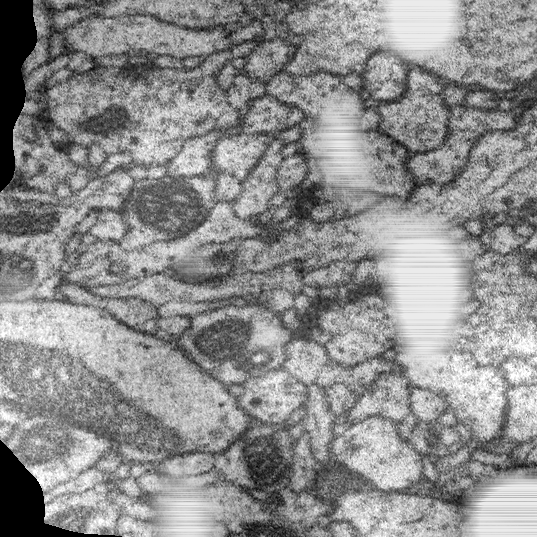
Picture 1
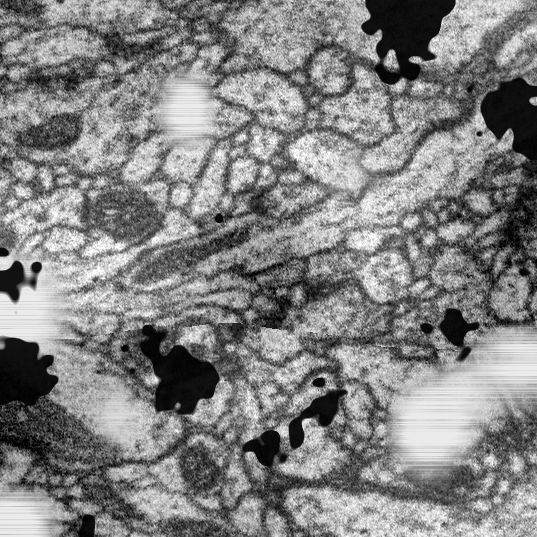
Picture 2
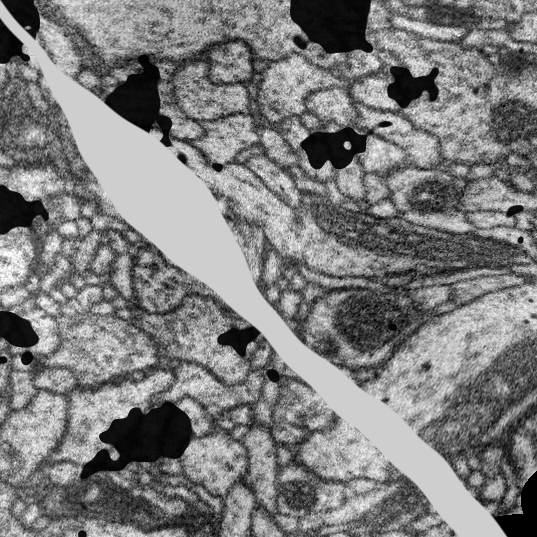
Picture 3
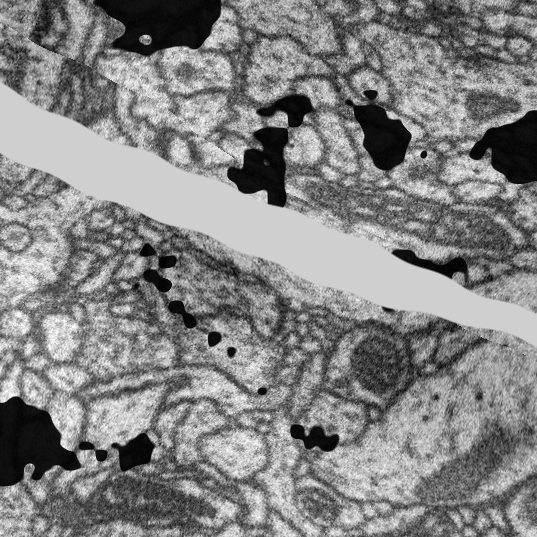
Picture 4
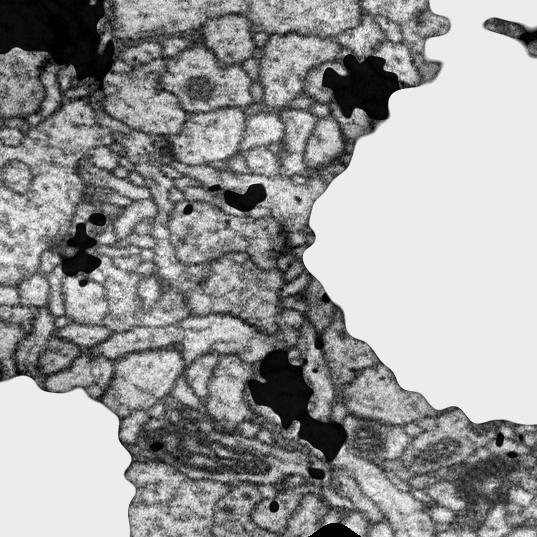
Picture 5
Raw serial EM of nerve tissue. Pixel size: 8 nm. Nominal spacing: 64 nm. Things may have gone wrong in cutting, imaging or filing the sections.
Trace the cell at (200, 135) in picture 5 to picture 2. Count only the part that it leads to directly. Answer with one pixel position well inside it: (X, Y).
(329, 159)

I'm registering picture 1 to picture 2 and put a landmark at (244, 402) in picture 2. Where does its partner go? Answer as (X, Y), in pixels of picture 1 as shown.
(315, 402)

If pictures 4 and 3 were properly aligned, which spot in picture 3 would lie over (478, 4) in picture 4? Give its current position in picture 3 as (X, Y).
(523, 10)

